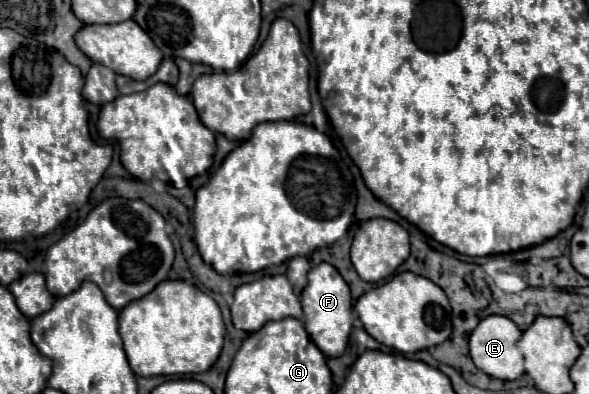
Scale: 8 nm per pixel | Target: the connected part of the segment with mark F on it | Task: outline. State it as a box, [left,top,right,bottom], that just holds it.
[301,262,353,356]

